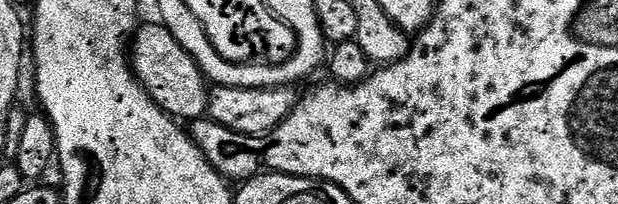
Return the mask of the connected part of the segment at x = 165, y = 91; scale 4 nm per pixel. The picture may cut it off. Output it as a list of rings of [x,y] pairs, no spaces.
[[[161,23],[136,28],[129,45],[129,60],[135,78],[147,88],[147,93],[166,113],[190,123],[202,118],[209,109],[209,82],[199,70],[199,65],[173,39],[173,35]]]

